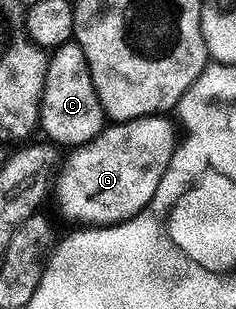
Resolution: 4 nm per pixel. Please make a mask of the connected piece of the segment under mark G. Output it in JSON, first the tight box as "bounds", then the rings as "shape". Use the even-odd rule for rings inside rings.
{"bounds":[55,115,179,225],"shape":[[[148,115],[126,123],[110,122],[90,143],[76,148],[63,175],[55,181],[55,195],[57,191],[68,217],[77,225],[119,225],[144,209],[155,197],[155,189],[159,189],[159,181],[163,181],[163,173],[167,173],[179,144],[179,131],[177,135],[174,120],[170,119],[165,115]]]}

